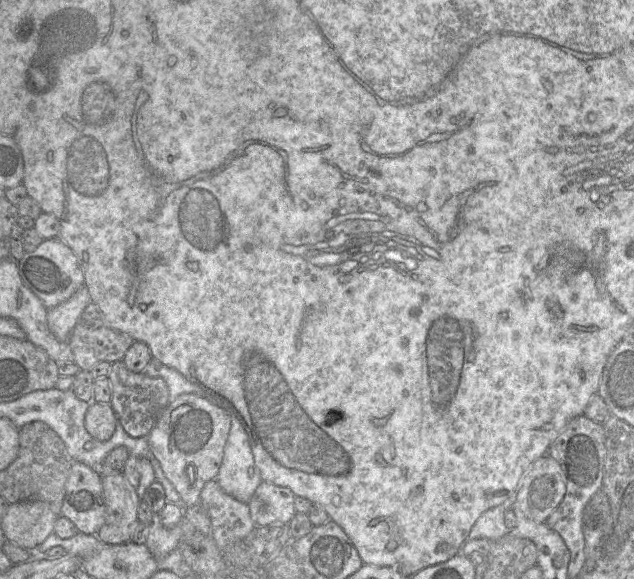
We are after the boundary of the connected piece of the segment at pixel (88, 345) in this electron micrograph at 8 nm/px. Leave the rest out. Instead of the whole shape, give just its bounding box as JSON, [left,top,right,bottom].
[67,301,133,371]

